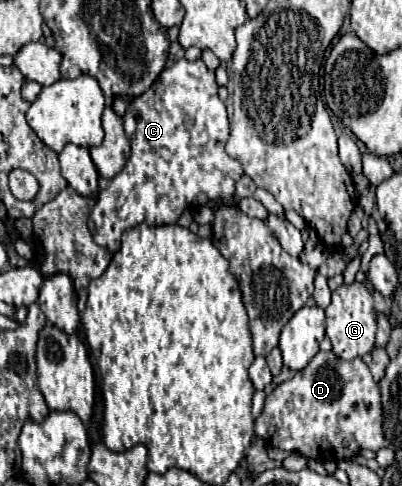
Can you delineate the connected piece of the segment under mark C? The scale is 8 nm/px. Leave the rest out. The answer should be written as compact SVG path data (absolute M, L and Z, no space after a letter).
M181 58L175 64L167 66L153 82L153 86L129 104L123 120L127 138L131 142L131 156L125 168L111 180L111 184L99 192L87 220L93 240L99 246L117 252L117 248L121 246L123 230L131 226L137 226L141 222L147 222L149 226L177 224L179 216L187 208L207 204L209 200L233 198L235 182L243 174L243 168L225 152L225 144L229 140L227 110L217 96L215 72L209 72L203 60L189 62Z

